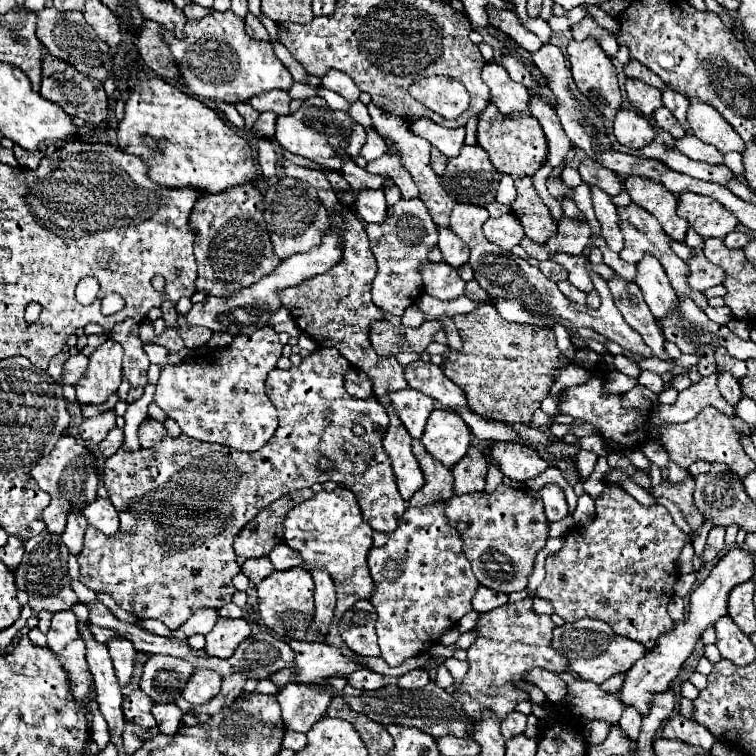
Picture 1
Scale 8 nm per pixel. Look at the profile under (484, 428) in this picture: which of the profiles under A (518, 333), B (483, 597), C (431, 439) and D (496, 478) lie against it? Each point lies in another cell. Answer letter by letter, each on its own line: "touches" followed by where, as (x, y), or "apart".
A: touches (497, 420)
B: apart
C: touches (465, 422)
D: apart

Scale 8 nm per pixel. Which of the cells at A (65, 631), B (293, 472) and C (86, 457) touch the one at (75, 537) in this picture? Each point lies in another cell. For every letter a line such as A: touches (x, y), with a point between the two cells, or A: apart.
A: apart
B: touches (82, 546)
C: touches (66, 523)

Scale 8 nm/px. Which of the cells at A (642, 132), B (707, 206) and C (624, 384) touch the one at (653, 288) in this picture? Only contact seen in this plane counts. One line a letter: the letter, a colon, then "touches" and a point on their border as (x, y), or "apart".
A: apart
B: apart
C: apart

